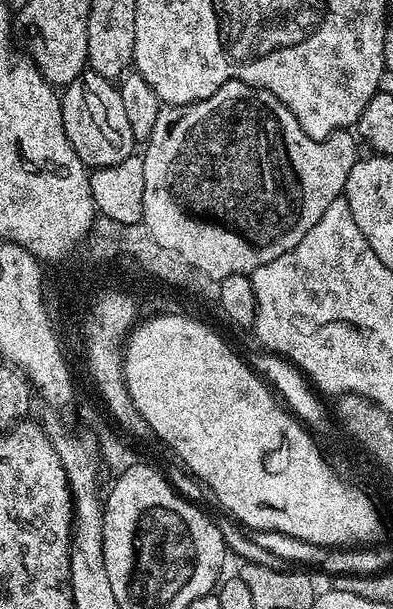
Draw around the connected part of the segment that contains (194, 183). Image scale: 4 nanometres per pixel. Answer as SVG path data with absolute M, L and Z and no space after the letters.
M242 81L223 83L223 87L215 91L215 95L202 101L186 105L162 104L159 116L155 118L155 128L151 130L148 141L144 142L145 153L143 152L141 157L143 224L148 227L155 243L167 247L167 251L175 251L175 255L183 255L183 259L187 259L191 267L199 267L203 275L211 275L220 282L227 275L240 273L251 275L256 269L263 267L263 263L271 263L271 259L279 259L279 255L287 255L287 251L291 251L291 247L295 247L295 243L299 243L299 239L303 239L303 235L307 235L307 231L311 231L311 227L319 223L323 211L327 211L327 206L335 203L335 199L344 194L347 175L351 175L351 167L355 167L359 159L357 145L359 146L358 138L349 129L341 129L323 138L322 141L311 139L311 135L307 135L307 131L303 131L303 127L299 125L299 119L295 119L295 115L291 115L291 111L287 111L287 107L283 107L283 103L279 103L279 99L275 99L271 91L251 87Z

